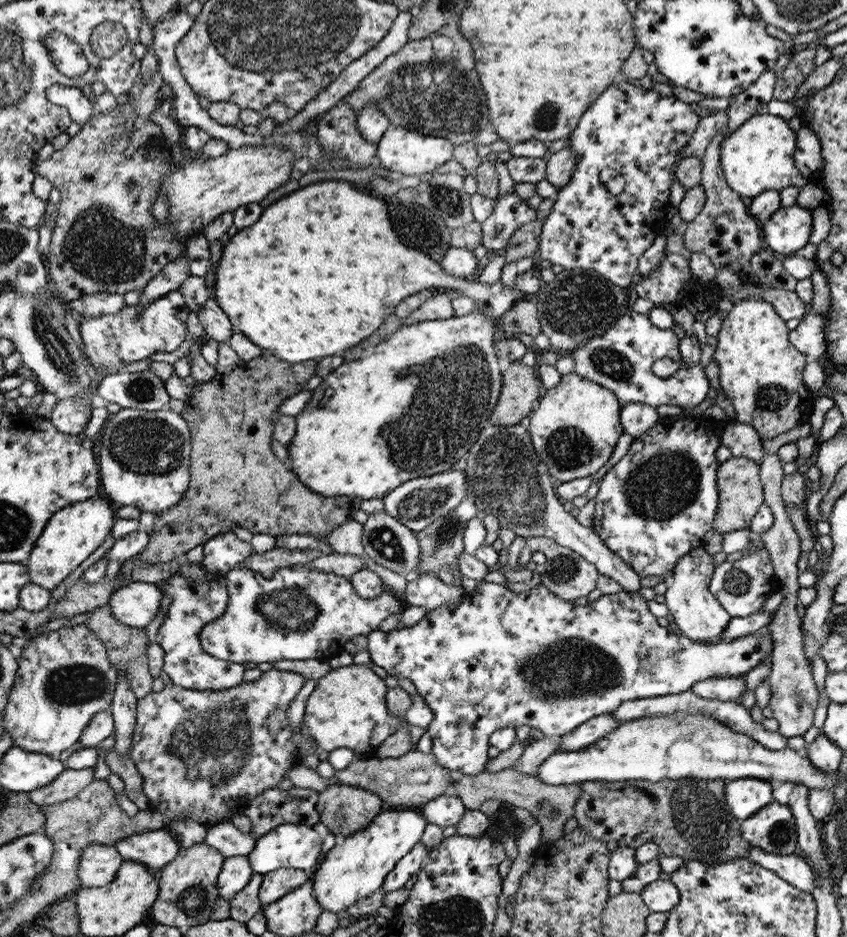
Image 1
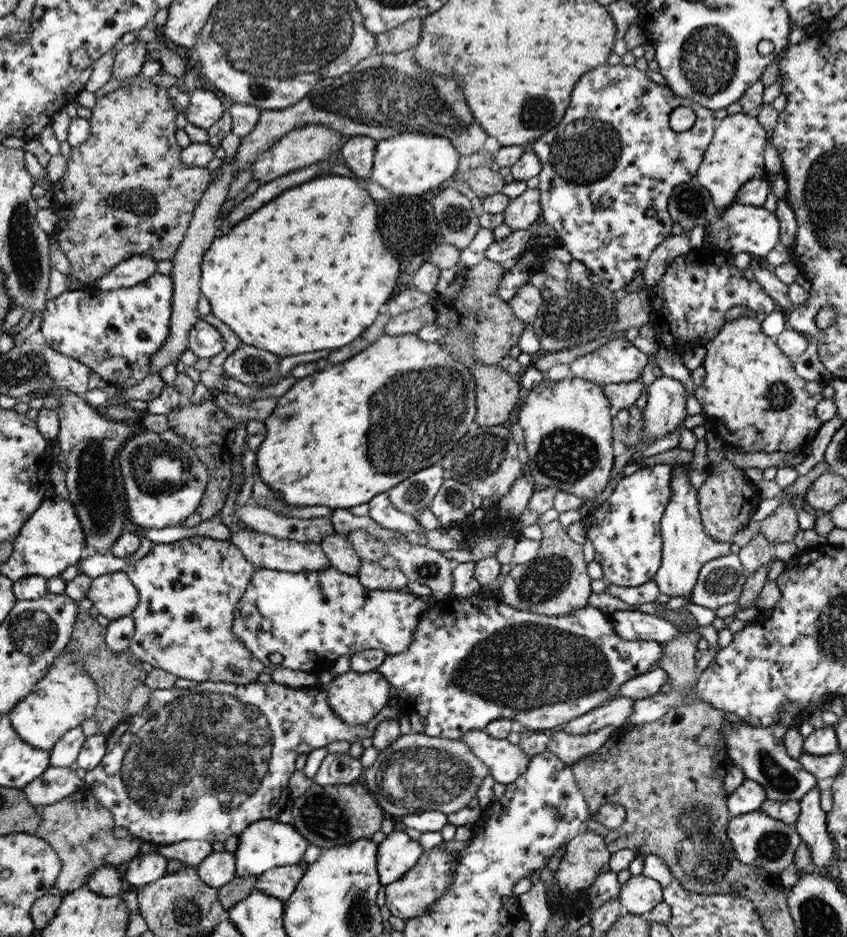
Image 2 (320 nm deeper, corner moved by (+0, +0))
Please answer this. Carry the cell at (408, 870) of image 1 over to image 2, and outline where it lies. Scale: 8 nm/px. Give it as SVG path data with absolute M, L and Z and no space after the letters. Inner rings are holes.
M394 830L389 835L386 835L386 838L379 844L378 850L380 883L386 886L403 878L404 874L408 873L408 870L412 870L416 866L416 862L423 852L424 850L420 843L410 839L404 831Z

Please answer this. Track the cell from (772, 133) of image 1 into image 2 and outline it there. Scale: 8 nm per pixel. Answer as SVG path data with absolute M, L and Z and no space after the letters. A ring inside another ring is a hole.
M753 113L727 115L718 121L713 139L703 154L694 180L710 193L720 212L735 202L741 184L748 182L764 169L763 150L767 138L766 130Z

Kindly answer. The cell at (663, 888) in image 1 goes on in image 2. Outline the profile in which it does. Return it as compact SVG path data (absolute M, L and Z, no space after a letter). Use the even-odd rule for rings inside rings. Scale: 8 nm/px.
M642 874L631 876L630 880L621 884L619 903L630 914L641 915L650 912L663 901L663 888L656 880Z

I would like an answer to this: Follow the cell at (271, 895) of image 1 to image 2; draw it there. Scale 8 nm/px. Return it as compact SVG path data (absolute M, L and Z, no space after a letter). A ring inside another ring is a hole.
M304 866L275 867L257 878L256 892L279 897L286 902L294 894L304 877Z

